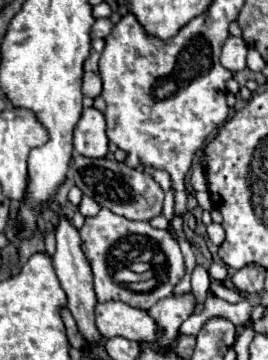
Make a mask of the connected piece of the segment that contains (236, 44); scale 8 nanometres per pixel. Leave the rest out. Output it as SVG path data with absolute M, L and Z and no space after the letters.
M230 36L230 38L224 42L220 62L224 64L224 68L228 68L228 70L232 70L232 72L244 70L244 68L246 68L246 52L248 52L246 42L244 42L242 38Z

